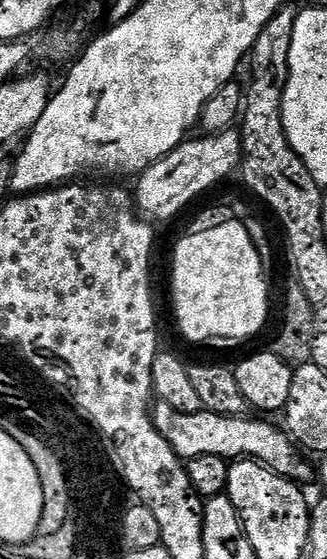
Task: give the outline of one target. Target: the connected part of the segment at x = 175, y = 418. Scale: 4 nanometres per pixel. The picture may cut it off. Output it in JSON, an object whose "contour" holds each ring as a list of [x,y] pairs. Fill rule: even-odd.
{"contour":[[[156,400],[153,416],[157,431],[165,435],[169,447],[178,457],[190,459],[197,455],[221,455],[228,459],[250,459],[268,465],[274,473],[281,474],[296,483],[304,483],[311,477],[311,465],[302,457],[300,446],[282,428],[270,425],[270,420],[254,421],[251,415],[226,417],[220,413],[186,413],[169,407],[169,403]]]}

